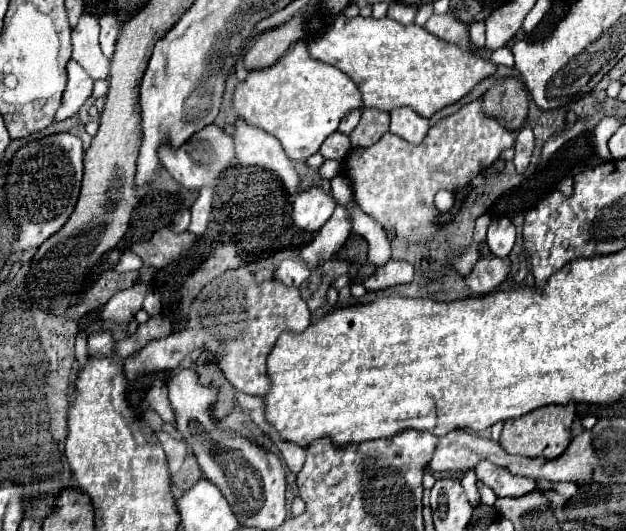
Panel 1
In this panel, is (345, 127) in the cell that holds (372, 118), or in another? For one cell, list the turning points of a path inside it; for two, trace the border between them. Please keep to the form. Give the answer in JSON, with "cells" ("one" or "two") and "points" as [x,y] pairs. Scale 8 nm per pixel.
{"cells":"two","points":[[349,136],[352,134],[352,131],[356,129],[358,123],[360,122],[361,110]]}

